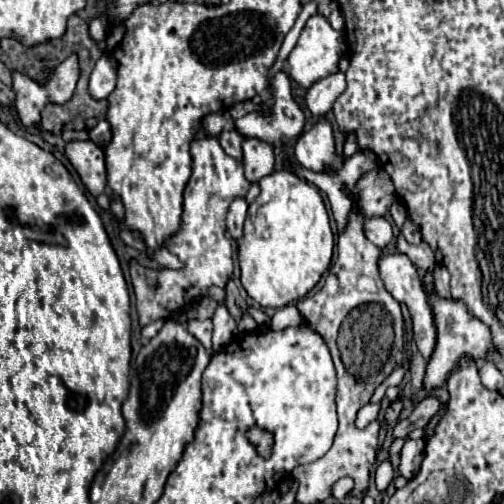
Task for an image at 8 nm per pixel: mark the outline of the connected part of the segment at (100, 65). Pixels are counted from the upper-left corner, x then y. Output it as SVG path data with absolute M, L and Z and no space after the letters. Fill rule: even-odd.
M103 54L91 72L89 94L95 100L103 100L115 90L115 84L117 84L117 60L109 54Z

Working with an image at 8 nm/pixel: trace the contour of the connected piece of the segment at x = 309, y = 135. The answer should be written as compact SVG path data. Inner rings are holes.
M321 120L309 132L299 134L295 144L295 158L301 166L313 172L325 172L327 164L339 168L333 144L333 130L327 120Z

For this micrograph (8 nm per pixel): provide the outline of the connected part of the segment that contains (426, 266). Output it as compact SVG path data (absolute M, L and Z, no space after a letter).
M399 238L399 242L397 242L397 250L403 252L403 254L407 254L415 266L419 266L421 270L433 270L436 266L433 251L429 245L424 242L420 243L419 246L420 247L417 245L412 246L408 242L405 242L403 238Z

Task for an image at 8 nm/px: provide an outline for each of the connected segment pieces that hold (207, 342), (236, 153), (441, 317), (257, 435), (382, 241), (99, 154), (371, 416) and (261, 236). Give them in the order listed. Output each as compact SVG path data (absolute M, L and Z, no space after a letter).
M191 320L189 324L189 332L205 346L205 348L211 348L211 334L213 334L213 324L211 320Z
M223 130L217 138L219 138L221 148L223 148L229 156L233 156L233 158L237 158L237 160L241 160L241 156L243 156L243 150L241 150L243 136L241 136L237 130Z
M439 296L429 298L429 304L433 308L435 314L435 324L437 324L437 352L433 352L433 360L427 362L427 374L425 374L425 388L433 390L437 386L441 386L449 372L453 372L457 360L463 354L477 358L485 358L489 350L495 350L491 344L491 332L489 328L485 328L485 324L481 324L481 320L477 320L461 302L455 300L443 300Z
M251 426L249 430L247 430L247 438L249 438L249 442L257 448L257 452L264 458L268 458L271 455L271 449L273 445L273 435L267 430L261 430L261 428L257 428L257 426Z
M365 218L363 232L365 232L367 240L371 240L379 248L385 248L393 238L391 224L385 218Z
M73 140L65 146L65 156L81 176L85 188L99 196L107 188L105 178L105 154L103 148L91 140Z
M369 402L367 406L363 406L363 408L359 410L359 414L357 414L357 420L355 420L357 428L365 428L369 422L373 422L373 420L377 418L379 410L381 410L381 402L375 402L375 404Z
M273 172L259 186L261 194L249 204L249 216L239 244L241 284L263 308L283 308L301 300L330 267L333 232L319 190L295 172Z

